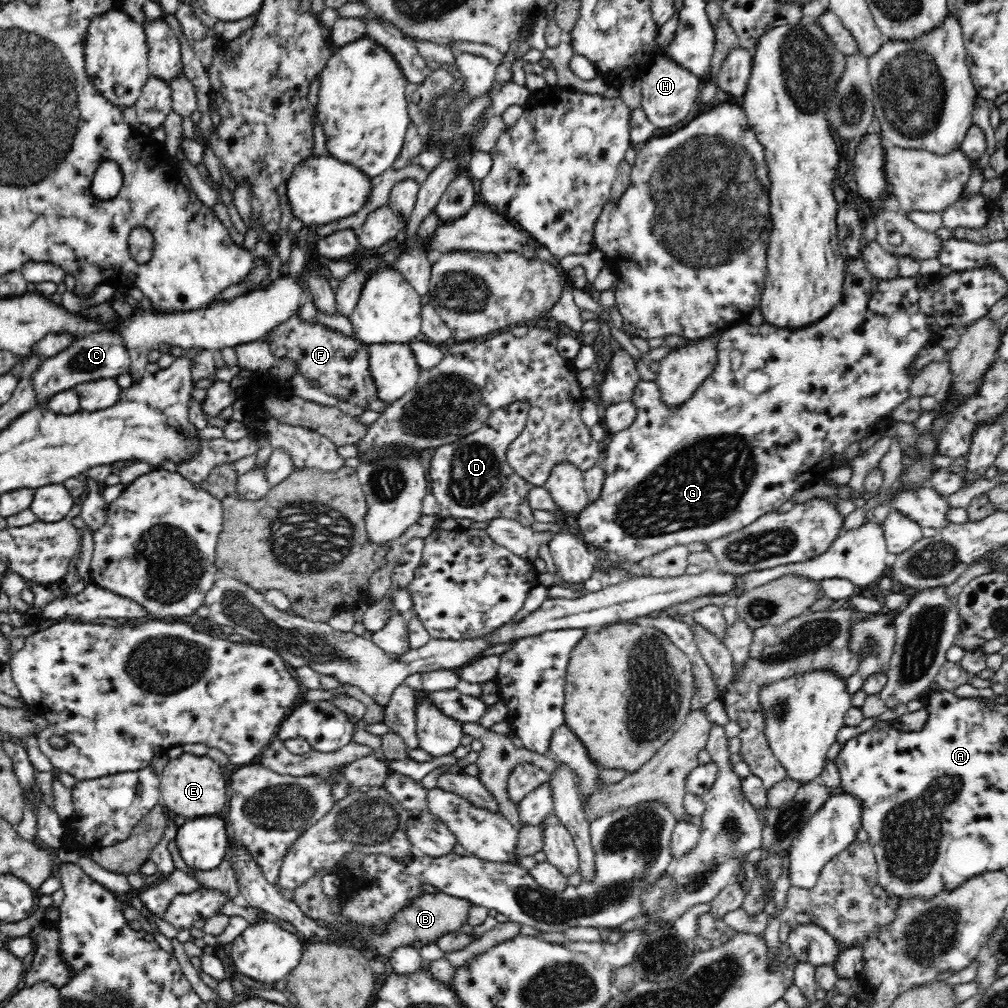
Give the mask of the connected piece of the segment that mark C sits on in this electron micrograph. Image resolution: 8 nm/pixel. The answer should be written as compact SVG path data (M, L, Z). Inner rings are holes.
M102 329L82 338L76 338L70 346L67 346L56 354L42 362L42 366L32 374L32 383L36 389L36 407L46 407L47 400L61 390L73 389L81 382L105 379L128 373L131 358L128 349L124 345L122 335L118 335L112 329Z

